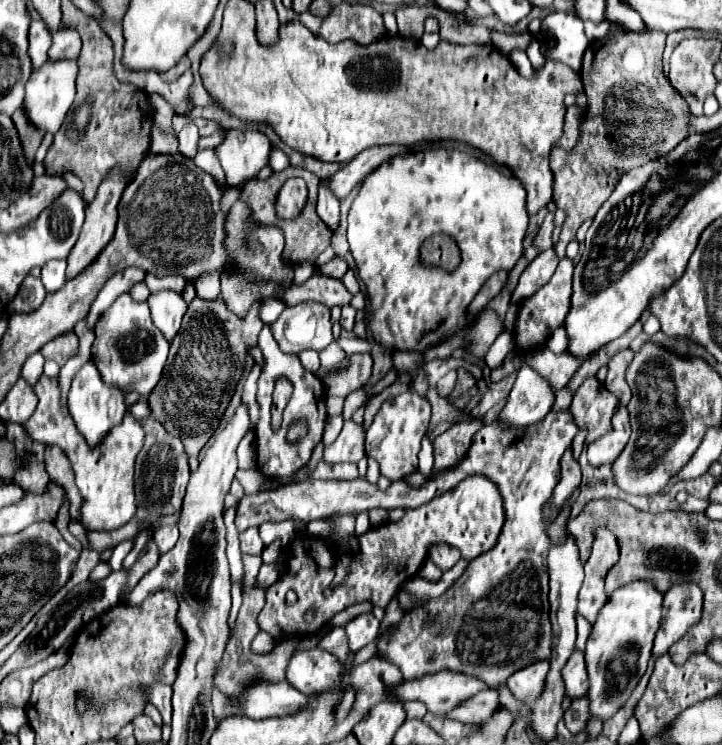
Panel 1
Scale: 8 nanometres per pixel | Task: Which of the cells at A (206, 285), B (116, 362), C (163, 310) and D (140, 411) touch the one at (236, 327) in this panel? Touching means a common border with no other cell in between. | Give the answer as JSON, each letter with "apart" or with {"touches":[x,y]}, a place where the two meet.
{"A":{"touches":[208,301]},"B":{"touches":[162,372]},"C":{"touches":[180,324]},"D":{"touches":[149,405]}}

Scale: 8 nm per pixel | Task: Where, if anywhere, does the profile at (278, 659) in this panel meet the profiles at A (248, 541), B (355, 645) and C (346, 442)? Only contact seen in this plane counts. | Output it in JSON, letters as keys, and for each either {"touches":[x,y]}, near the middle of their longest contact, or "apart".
{"A":{"touches":[252,554]},"B":"apart","C":"apart"}

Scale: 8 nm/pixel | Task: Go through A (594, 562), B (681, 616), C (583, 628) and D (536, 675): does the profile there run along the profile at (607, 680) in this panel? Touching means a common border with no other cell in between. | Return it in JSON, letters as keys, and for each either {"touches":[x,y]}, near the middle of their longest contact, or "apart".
{"A":{"touches":[600,609]},"B":{"touches":[658,626]},"C":{"touches":[588,637]},"D":"apart"}

